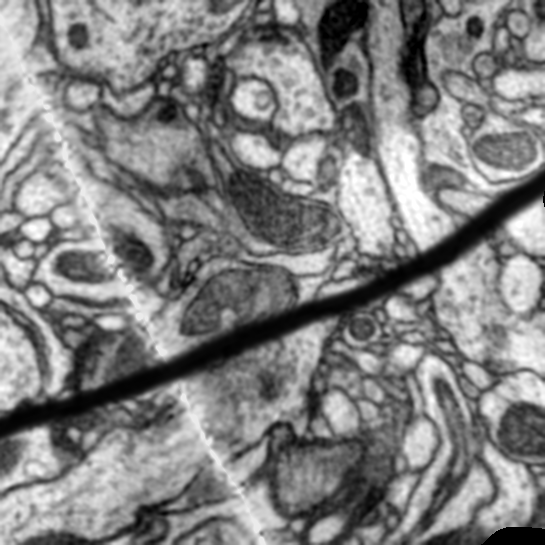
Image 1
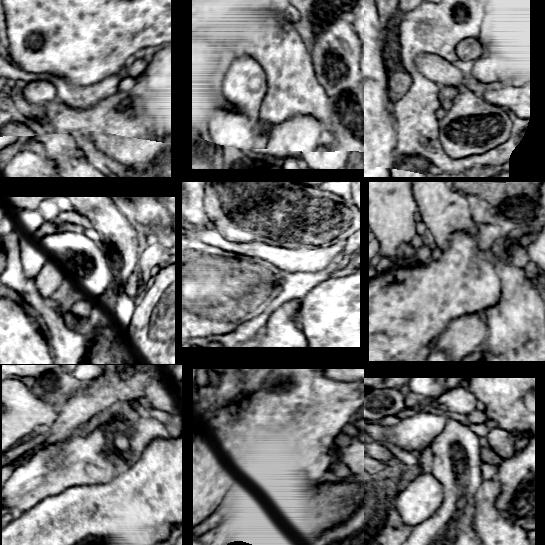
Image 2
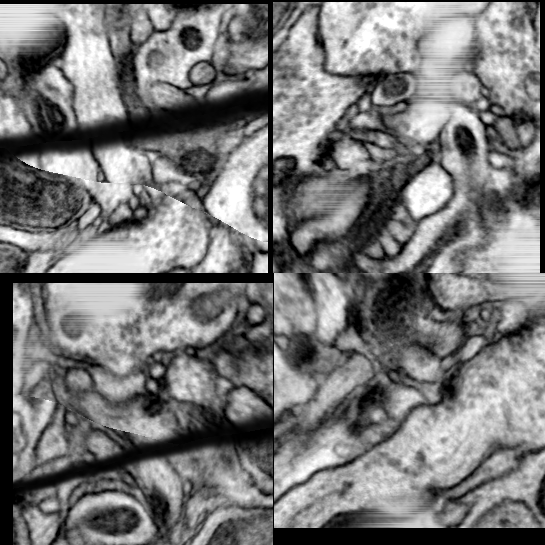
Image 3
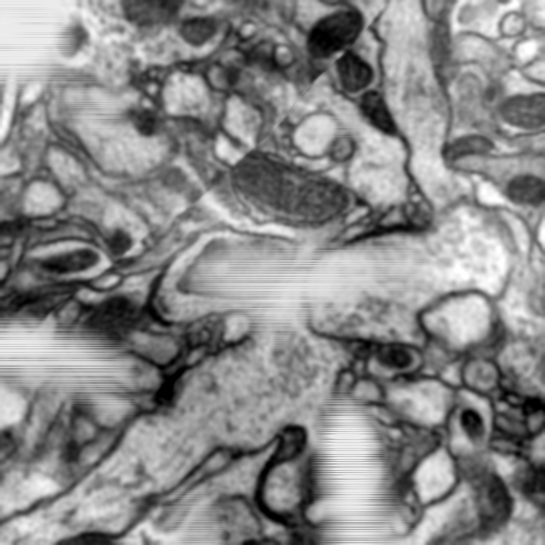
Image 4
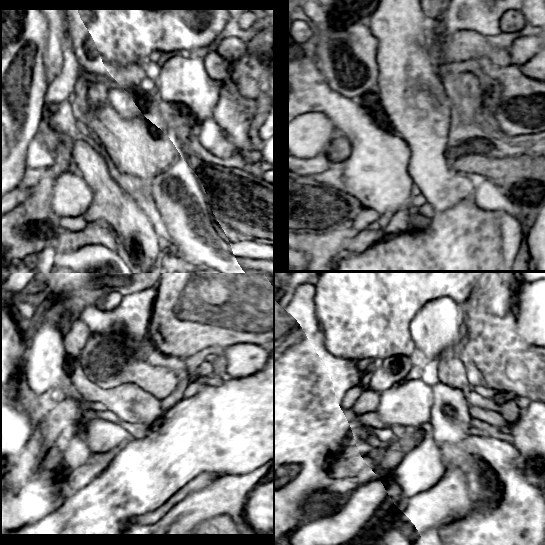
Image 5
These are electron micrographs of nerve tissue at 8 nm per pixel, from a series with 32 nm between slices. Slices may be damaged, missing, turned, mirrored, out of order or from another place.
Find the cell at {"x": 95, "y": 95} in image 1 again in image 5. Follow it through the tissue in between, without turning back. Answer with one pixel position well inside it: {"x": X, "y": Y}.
{"x": 99, "y": 92}

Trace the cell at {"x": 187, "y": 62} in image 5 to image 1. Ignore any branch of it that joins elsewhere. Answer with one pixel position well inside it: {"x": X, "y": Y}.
{"x": 196, "y": 72}

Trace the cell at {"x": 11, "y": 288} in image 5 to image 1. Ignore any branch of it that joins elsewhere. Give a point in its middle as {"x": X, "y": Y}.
{"x": 18, "y": 270}

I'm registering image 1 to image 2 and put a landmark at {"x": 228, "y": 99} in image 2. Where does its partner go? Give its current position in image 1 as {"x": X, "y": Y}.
{"x": 240, "y": 117}

